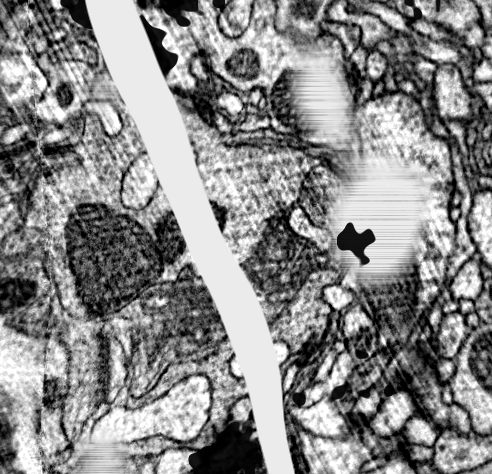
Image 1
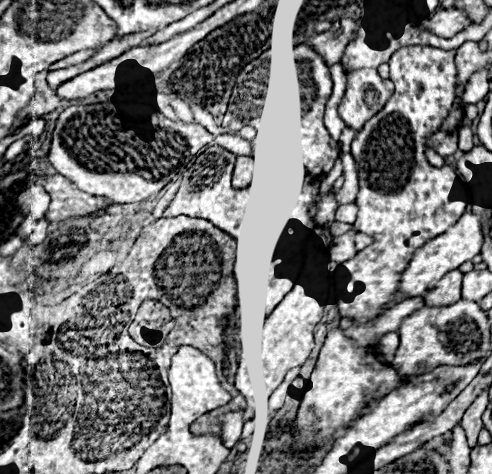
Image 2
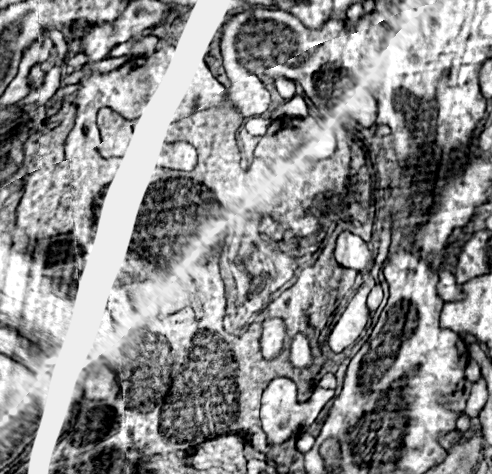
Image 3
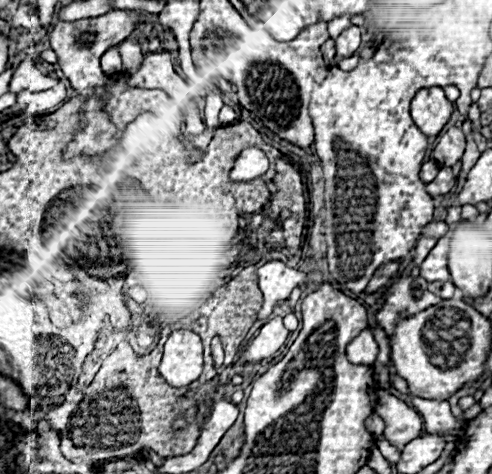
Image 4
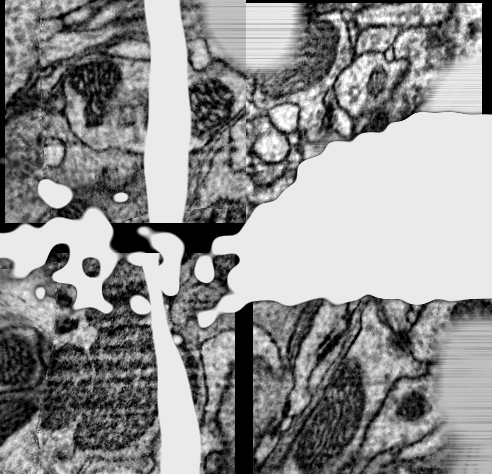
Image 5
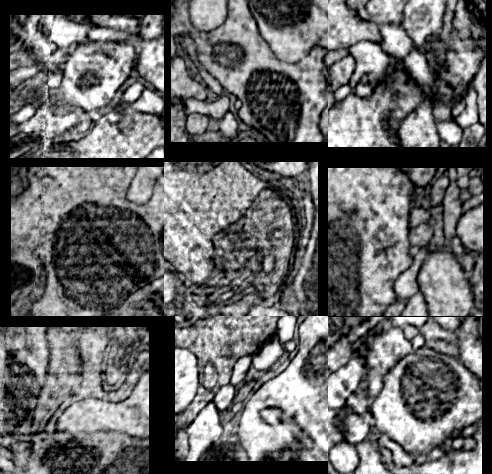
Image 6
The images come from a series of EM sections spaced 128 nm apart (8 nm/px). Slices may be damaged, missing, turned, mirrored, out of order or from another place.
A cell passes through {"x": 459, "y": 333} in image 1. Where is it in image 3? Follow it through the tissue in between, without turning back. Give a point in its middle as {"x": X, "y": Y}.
{"x": 486, "y": 253}

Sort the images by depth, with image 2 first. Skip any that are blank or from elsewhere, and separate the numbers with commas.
2, 5, 3, 4, 6, 1

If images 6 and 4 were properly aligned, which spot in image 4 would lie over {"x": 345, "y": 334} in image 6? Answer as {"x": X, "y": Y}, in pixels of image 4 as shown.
{"x": 368, "y": 296}

